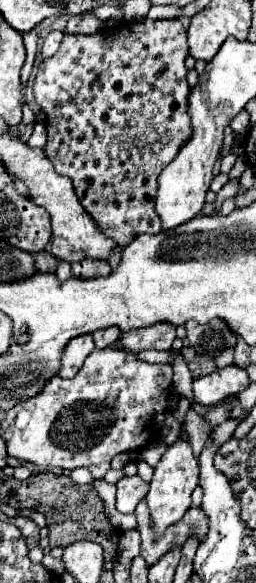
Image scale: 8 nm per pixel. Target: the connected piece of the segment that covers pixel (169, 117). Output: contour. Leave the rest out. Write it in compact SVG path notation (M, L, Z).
M178 18L174 20L134 20L134 22L124 22L118 30L110 32L98 32L94 36L78 36L78 34L66 34L60 50L52 56L46 58L36 74L34 80L34 98L40 104L40 108L46 112L46 130L48 130L48 144L46 144L46 154L52 160L56 172L68 176L74 182L74 190L78 200L82 202L84 210L94 218L96 226L112 240L116 240L118 246L128 246L136 236L140 234L158 234L162 230L160 218L154 212L154 198L156 198L156 180L164 166L172 162L176 156L176 150L180 150L182 142L188 140L188 134L192 134L192 122L188 118L188 94L190 86L186 82L186 66L184 60L188 56L188 42L186 42L186 28Z

